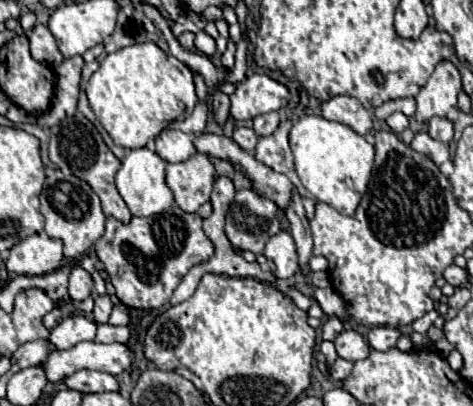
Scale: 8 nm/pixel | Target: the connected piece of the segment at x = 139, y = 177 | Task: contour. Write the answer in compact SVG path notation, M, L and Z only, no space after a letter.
M148 147L132 149L124 157L122 167L116 173L116 187L118 187L122 199L126 201L126 205L128 205L132 215L136 215L136 217L150 217L150 215L166 211L174 203L174 195L172 195L172 191L168 189L168 185L164 181L164 167L166 167L166 161L160 159Z

